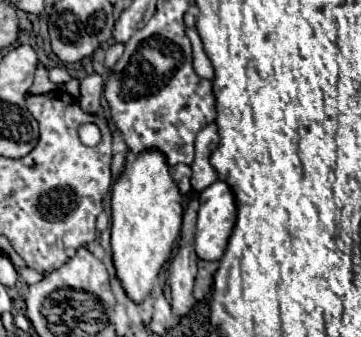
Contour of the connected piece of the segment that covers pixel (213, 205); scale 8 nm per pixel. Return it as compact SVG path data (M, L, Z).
M217 180L199 194L195 226L197 258L217 262L223 256L229 234L235 226L235 216L235 198L225 182Z

